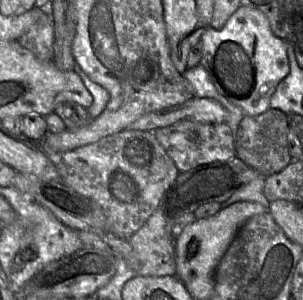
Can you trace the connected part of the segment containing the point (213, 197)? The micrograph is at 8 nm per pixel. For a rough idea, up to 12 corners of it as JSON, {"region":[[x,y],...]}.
{"region":[[239,158],[179,173],[128,240],[135,275],[176,275],[174,224],[262,175]]}

